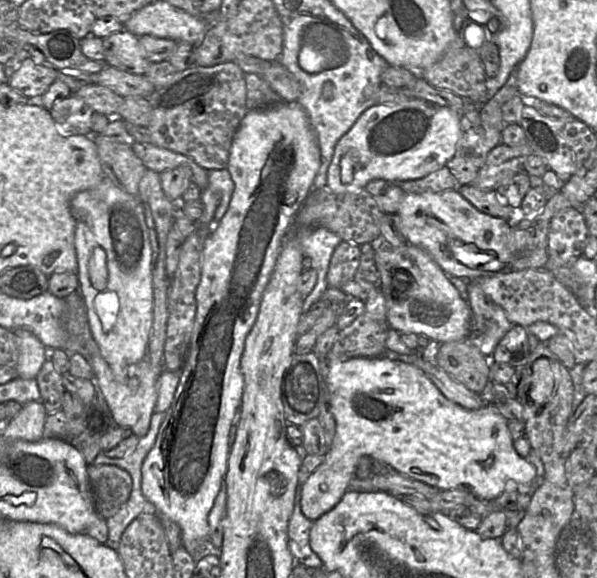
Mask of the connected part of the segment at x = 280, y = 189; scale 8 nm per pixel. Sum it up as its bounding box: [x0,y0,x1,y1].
[141,102,321,558]

